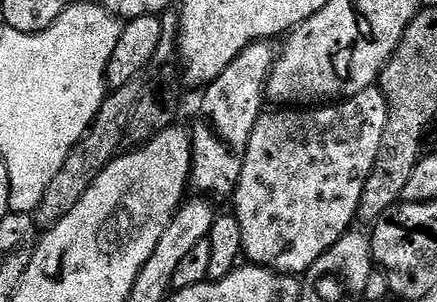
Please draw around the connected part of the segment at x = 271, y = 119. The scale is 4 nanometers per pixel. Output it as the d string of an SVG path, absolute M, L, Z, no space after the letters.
M373 86L362 90L358 94L349 96L339 102L329 103L327 106L292 106L287 110L271 110L265 111L260 117L260 121L254 126L254 134L250 136L248 149L244 155L244 165L242 166L242 174L240 181L236 184L234 193L234 201L236 200L236 208L234 215L238 218L242 226L242 242L244 243L243 255L248 256L253 265L262 268L273 268L275 272L283 272L285 274L304 274L307 273L310 266L314 266L314 262L318 262L318 258L322 258L322 254L326 254L326 250L330 250L330 246L334 246L343 236L349 235L352 219L357 219L360 211L360 203L362 202L362 192L366 186L366 182L370 178L370 174L374 170L376 160L380 156L380 149L384 146L384 131L388 125L389 106L388 99L384 96L384 91L379 86Z

